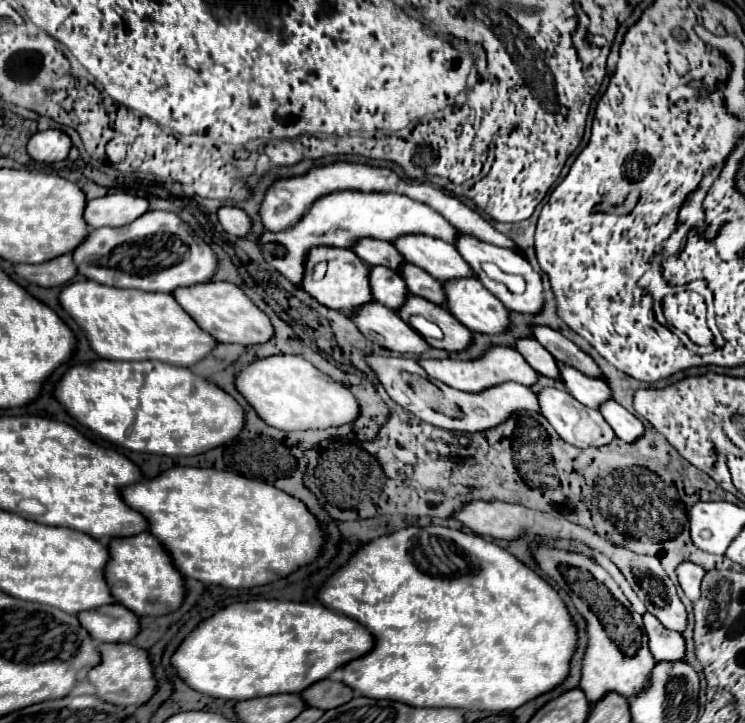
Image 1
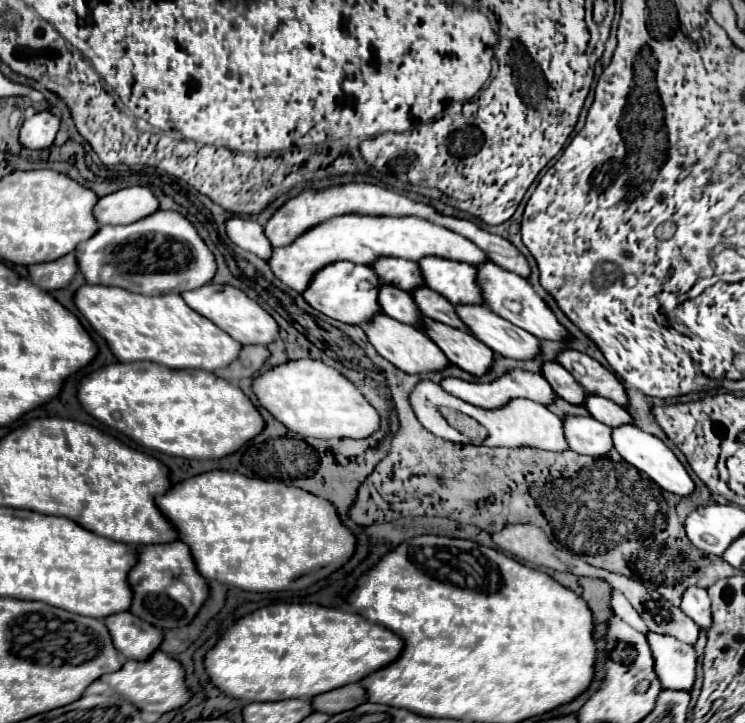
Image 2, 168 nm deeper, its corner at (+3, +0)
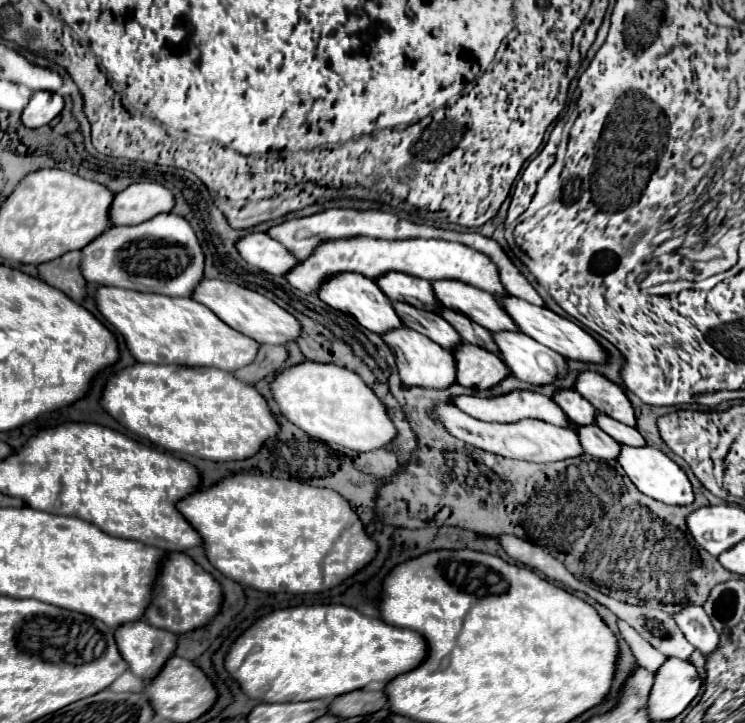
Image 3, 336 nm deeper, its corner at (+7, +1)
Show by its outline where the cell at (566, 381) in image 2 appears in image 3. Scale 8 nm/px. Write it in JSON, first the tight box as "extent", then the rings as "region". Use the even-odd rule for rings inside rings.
{"extent":[554,389,596,425],"region":[[[574,389],[554,393],[554,401],[562,407],[566,417],[576,425],[592,425],[596,423],[596,409]]]}

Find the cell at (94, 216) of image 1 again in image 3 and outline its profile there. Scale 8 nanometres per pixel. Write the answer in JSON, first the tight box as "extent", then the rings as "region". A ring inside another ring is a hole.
{"extent":[110,183,176,225],"region":[[[134,183],[122,193],[116,193],[110,219],[112,225],[136,225],[172,211],[174,203],[176,199],[168,187],[158,183]]]}

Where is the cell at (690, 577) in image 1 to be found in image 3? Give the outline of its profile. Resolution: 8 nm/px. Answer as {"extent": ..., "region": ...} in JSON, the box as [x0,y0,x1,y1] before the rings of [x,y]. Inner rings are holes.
{"extent":[674,607,720,657],"region":[[[684,607],[680,613],[674,615],[674,621],[678,623],[684,637],[704,657],[708,657],[720,645],[718,633],[714,631],[714,627],[702,607]]]}

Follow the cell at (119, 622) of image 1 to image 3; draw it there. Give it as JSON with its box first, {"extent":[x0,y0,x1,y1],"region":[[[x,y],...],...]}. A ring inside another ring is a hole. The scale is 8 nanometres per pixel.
{"extent":[116,621,176,681],"region":[[[146,621],[126,623],[116,629],[116,643],[130,671],[142,681],[154,679],[168,657],[176,651],[176,635]]]}

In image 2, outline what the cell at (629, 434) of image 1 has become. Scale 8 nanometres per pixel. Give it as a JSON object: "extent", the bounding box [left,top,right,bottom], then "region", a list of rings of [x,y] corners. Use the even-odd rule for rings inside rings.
{"extent":[612,424,694,496],"region":[[[622,424],[620,428],[612,430],[612,440],[614,440],[614,448],[618,450],[618,454],[628,464],[632,464],[642,474],[646,474],[658,488],[672,492],[672,494],[678,494],[678,496],[686,496],[694,490],[694,482],[688,476],[686,468],[680,464],[680,460],[674,456],[674,452],[660,438],[640,430],[636,424]]]}

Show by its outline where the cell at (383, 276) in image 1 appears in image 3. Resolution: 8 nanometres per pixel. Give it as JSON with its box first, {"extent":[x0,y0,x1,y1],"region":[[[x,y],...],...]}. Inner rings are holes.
{"extent":[394,303,464,351],"region":[[[394,303],[394,309],[406,327],[416,329],[418,333],[430,337],[432,341],[436,341],[444,349],[454,351],[458,345],[464,343],[460,333],[456,333],[456,329],[452,329],[446,323],[446,319],[438,313],[420,311],[420,309],[414,309],[414,307],[404,305],[404,303]]]}

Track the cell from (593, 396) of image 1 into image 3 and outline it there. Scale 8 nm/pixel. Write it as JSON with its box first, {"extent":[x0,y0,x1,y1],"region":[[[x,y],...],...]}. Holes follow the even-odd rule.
{"extent":[596,415,644,447],"region":[[[598,415],[596,417],[596,425],[606,431],[612,439],[616,439],[620,445],[628,445],[628,447],[644,447],[644,437],[638,433],[638,429],[628,427],[616,419],[608,419],[606,415]]]}

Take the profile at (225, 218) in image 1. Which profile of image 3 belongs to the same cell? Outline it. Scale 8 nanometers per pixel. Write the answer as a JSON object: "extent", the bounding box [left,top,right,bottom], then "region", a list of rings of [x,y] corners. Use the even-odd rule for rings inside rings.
{"extent":[236,233,300,275],"region":[[[250,233],[244,239],[240,239],[236,247],[250,265],[270,275],[286,275],[286,271],[292,271],[292,267],[300,263],[292,255],[292,251],[288,251],[268,233]]]}

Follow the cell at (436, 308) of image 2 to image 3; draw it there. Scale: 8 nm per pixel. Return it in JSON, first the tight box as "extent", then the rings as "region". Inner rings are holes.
{"extent":[440,307,500,355],"region":[[[442,307],[442,313],[440,313],[440,315],[442,315],[442,317],[444,317],[444,319],[446,319],[446,321],[448,321],[448,323],[462,335],[462,339],[464,339],[466,343],[480,345],[482,349],[500,355],[498,345],[496,345],[492,333],[490,333],[488,329],[484,329],[482,325],[478,325],[478,323],[474,323],[472,319],[464,317],[462,313],[456,313],[456,311],[446,309],[446,307]]]}

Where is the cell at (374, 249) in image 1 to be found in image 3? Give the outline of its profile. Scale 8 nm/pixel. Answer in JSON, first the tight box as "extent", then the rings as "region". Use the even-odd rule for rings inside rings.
{"extent":[376,273,440,311],"region":[[[390,273],[380,279],[376,279],[378,287],[392,299],[400,303],[408,303],[412,307],[424,309],[424,311],[440,311],[440,301],[434,295],[434,289],[428,281],[416,279],[412,275],[404,273]]]}

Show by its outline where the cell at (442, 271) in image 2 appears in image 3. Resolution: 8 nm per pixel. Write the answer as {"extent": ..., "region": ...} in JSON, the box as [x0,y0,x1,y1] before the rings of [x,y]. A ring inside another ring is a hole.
{"extent":[432,281,520,331],"region":[[[434,281],[432,287],[444,307],[460,311],[488,331],[520,331],[514,319],[500,307],[498,299],[492,295],[460,281]]]}

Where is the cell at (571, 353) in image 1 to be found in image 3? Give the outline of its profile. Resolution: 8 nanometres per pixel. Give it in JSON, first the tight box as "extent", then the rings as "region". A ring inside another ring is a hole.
{"extent":[576,371,636,427],"region":[[[592,371],[582,373],[578,377],[576,391],[584,399],[588,399],[598,413],[608,415],[620,423],[628,423],[630,427],[636,427],[634,409],[632,409],[628,397],[616,383],[608,381],[604,375],[592,373]]]}

